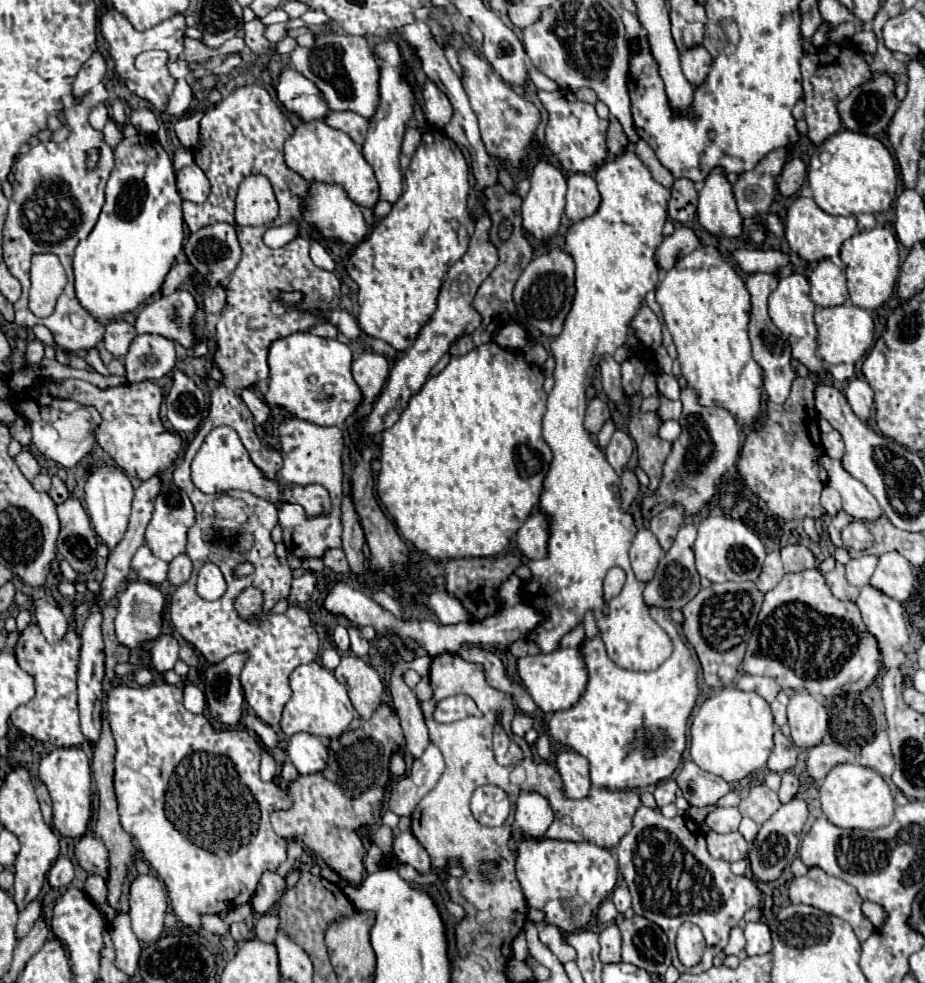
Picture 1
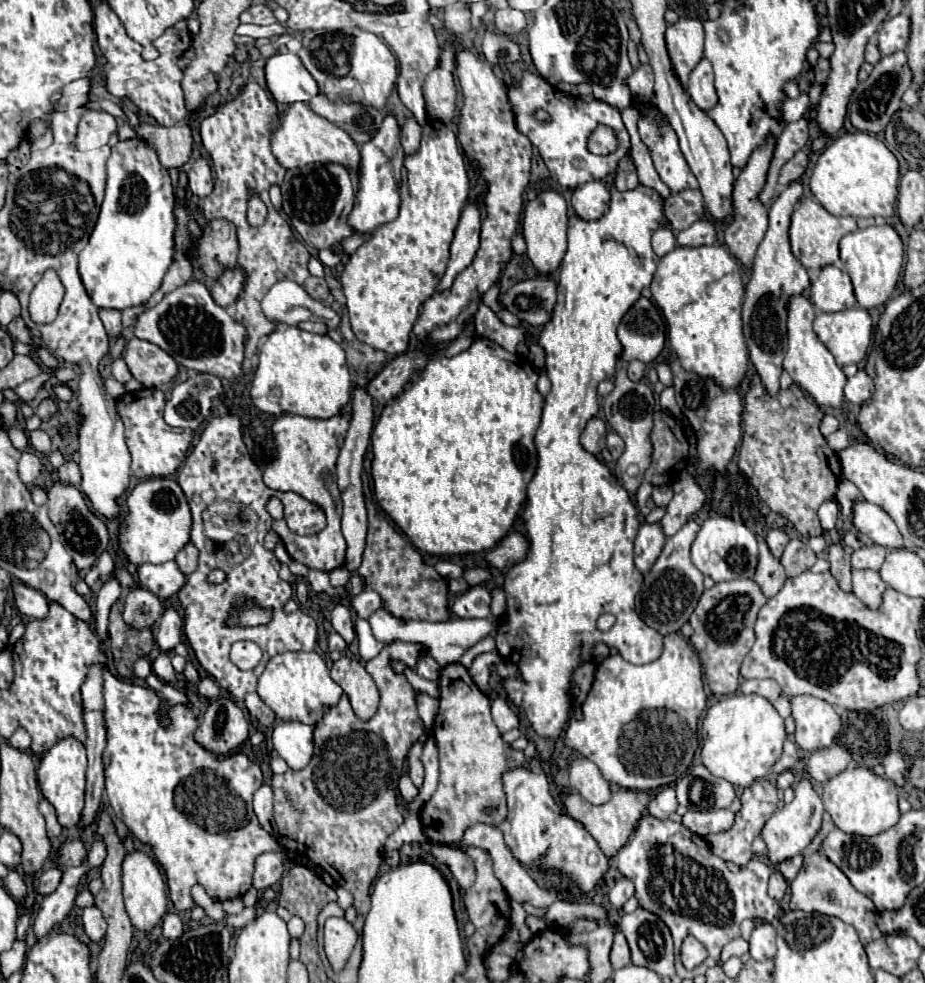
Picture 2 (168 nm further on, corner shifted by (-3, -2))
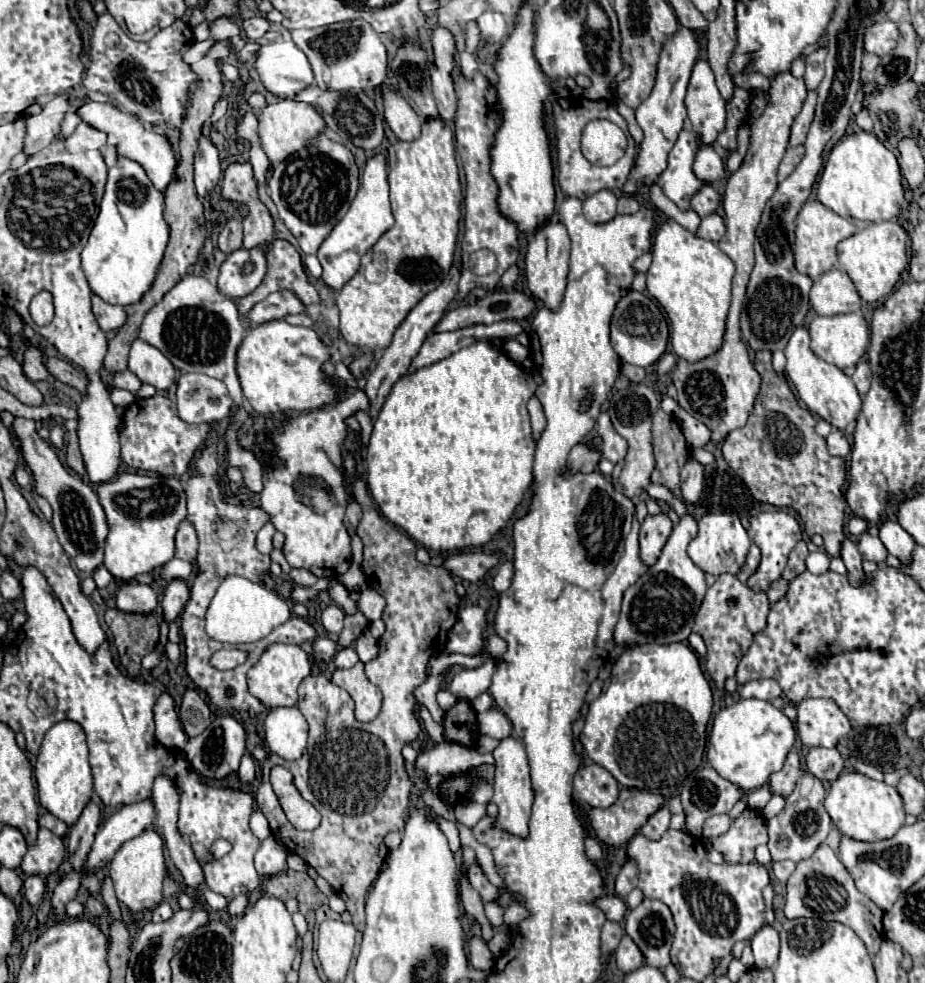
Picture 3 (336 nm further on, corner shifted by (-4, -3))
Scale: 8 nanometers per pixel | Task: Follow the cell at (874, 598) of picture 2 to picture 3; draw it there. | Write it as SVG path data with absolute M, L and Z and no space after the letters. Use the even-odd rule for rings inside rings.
M847 536L841 542L841 560L847 566L849 578L853 578L853 586L857 586L857 582L861 582L861 578L865 578L865 572L861 568L863 558L861 558L861 554L857 550L857 544Z

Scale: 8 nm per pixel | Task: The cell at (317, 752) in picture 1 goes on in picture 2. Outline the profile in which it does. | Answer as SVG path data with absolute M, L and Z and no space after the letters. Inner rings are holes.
M280 721L272 731L272 745L290 769L304 769L312 759L314 729L298 721Z

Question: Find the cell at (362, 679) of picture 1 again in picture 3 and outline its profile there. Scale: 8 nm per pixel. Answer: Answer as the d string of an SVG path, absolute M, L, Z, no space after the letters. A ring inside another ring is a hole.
M357 662L349 670L335 670L333 684L345 688L355 702L355 718L359 722L371 722L381 710L381 690L369 682L363 670L363 662Z

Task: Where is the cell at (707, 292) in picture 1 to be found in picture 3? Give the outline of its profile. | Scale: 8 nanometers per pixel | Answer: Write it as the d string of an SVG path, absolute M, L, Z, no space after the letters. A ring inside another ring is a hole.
M671 218L659 228L651 256L653 262L647 270L647 292L659 300L671 320L671 344L675 354L689 362L713 354L713 350L721 346L725 334L731 280L735 274L731 258L713 242L691 234Z

